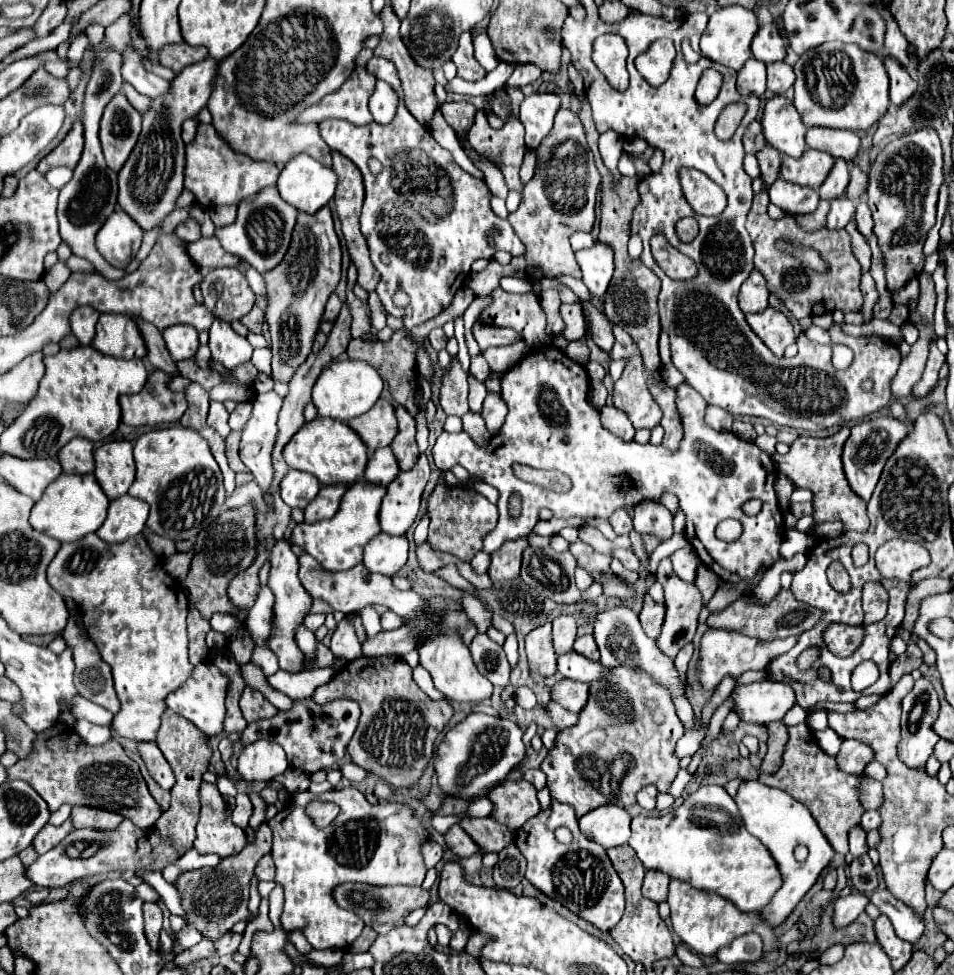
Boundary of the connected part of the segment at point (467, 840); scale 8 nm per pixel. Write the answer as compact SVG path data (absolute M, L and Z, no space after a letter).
M453 825L453 827L445 833L445 843L447 843L447 847L449 847L455 855L459 855L461 859L481 853L481 847L475 845L475 841L473 841L459 825Z

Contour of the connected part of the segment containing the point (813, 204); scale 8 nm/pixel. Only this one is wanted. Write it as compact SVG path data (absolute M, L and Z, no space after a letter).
M777 179L769 187L771 203L785 209L789 215L805 215L817 209L817 191L813 187L801 187L785 179Z

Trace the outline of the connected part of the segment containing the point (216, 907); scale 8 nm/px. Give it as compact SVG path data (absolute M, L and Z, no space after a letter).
M261 823L259 829L255 829L255 839L249 843L241 853L223 857L221 863L213 867L203 867L195 871L185 871L179 875L175 881L175 889L181 895L181 905L187 913L187 921L201 931L205 939L217 941L221 939L237 921L247 921L249 919L249 887L251 887L251 877L257 861L271 851L271 829L267 823Z

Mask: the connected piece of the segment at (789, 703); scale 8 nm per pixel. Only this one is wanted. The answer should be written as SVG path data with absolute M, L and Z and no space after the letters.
M777 681L737 685L731 693L735 713L743 723L767 725L783 719L783 715L795 705L795 693L789 685Z

